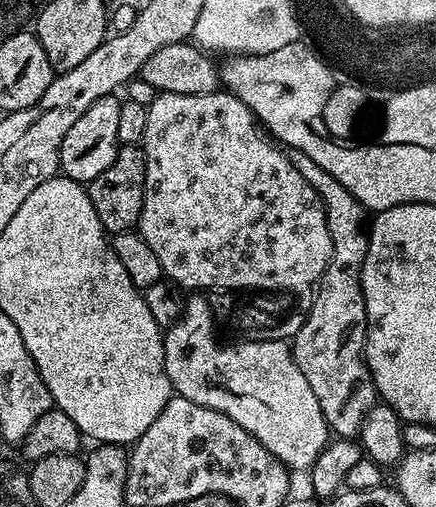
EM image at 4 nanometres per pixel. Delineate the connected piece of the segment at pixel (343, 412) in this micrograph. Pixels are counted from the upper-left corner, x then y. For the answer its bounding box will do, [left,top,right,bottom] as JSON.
[289,150,379,439]

